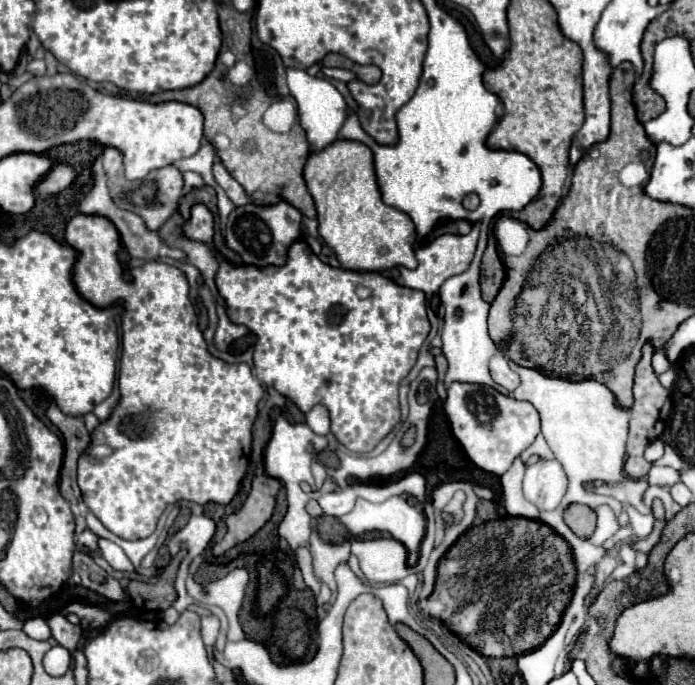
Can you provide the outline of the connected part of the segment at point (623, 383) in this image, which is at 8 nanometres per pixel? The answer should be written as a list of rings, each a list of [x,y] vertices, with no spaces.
[[[634,346],[632,354],[630,354],[624,362],[620,362],[614,370],[604,372],[604,374],[598,376],[598,380],[614,392],[616,400],[618,400],[620,406],[624,406],[624,408],[628,408],[628,406],[632,404],[634,368],[636,368],[636,364],[638,364],[638,360],[640,360],[640,348],[642,348],[642,346]]]

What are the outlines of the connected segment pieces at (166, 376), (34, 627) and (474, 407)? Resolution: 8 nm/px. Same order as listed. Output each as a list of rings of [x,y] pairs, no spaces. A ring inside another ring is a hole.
[[[148,262],[140,268],[131,269],[130,275],[132,280],[142,284],[142,288],[148,292],[150,300],[126,300],[126,302],[122,302],[122,356],[120,356],[120,376],[118,376],[120,400],[112,408],[108,420],[100,422],[100,426],[94,430],[94,436],[92,436],[92,444],[110,442],[112,454],[100,458],[98,464],[86,462],[86,458],[80,456],[80,460],[78,460],[78,486],[82,490],[82,498],[84,498],[86,506],[100,518],[100,522],[104,522],[104,526],[108,526],[108,530],[112,530],[120,538],[138,540],[138,538],[150,536],[156,530],[158,518],[162,516],[162,512],[166,510],[168,504],[176,504],[180,500],[188,500],[188,502],[196,502],[196,504],[208,504],[208,502],[228,504],[236,496],[240,482],[242,482],[246,468],[248,468],[250,446],[252,446],[252,424],[256,420],[258,402],[260,402],[264,390],[262,390],[260,380],[256,378],[256,374],[252,372],[252,368],[248,364],[228,364],[228,362],[224,362],[224,360],[220,360],[208,352],[206,340],[198,328],[196,312],[194,312],[192,302],[188,298],[188,282],[178,268],[162,264],[162,262]]]
[[[36,616],[36,618],[28,618],[24,622],[24,628],[22,628],[30,638],[36,638],[36,640],[48,640],[52,634],[50,634],[50,628],[48,624],[44,622],[44,618]]]
[[[452,382],[448,386],[444,412],[452,424],[452,434],[458,438],[468,458],[478,468],[498,476],[512,466],[514,458],[520,456],[520,452],[526,450],[540,432],[540,418],[530,402],[514,400],[482,384]]]

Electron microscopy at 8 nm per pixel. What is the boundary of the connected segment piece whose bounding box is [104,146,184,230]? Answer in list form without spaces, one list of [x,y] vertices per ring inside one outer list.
[[[104,148],[104,170],[108,172],[108,184],[110,184],[110,194],[116,202],[116,206],[120,206],[122,210],[130,210],[134,214],[138,214],[148,230],[158,230],[166,220],[170,220],[176,212],[178,212],[178,200],[182,196],[182,188],[184,188],[184,178],[182,172],[176,166],[164,166],[160,170],[152,170],[146,178],[142,180],[128,180],[124,176],[124,160],[122,160],[122,152],[118,148]]]

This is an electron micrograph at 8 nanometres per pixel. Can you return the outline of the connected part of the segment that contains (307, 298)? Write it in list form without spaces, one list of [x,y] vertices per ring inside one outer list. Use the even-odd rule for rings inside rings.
[[[296,240],[290,250],[288,250],[288,262],[284,266],[266,266],[266,268],[258,268],[258,266],[234,266],[230,262],[226,262],[222,258],[220,252],[216,252],[216,260],[220,264],[214,282],[218,286],[220,296],[226,302],[226,314],[230,318],[230,322],[234,324],[242,324],[248,330],[252,330],[256,334],[256,346],[254,346],[254,368],[258,378],[266,384],[276,388],[280,394],[284,394],[286,398],[290,398],[304,414],[310,412],[316,404],[322,404],[328,408],[330,414],[330,432],[336,436],[336,440],[350,448],[352,452],[370,452],[378,442],[382,442],[384,434],[392,432],[392,426],[396,426],[400,422],[400,404],[398,404],[398,389],[401,380],[408,376],[408,372],[412,370],[412,366],[416,364],[418,358],[418,350],[422,346],[422,342],[426,340],[428,332],[430,332],[430,322],[426,318],[426,296],[420,290],[412,290],[406,286],[398,286],[394,284],[390,278],[378,274],[378,272],[356,272],[356,270],[346,270],[346,268],[332,268],[328,264],[324,264],[304,240]],[[356,286],[366,286],[370,288],[370,296],[368,298],[358,298],[356,294]]]

